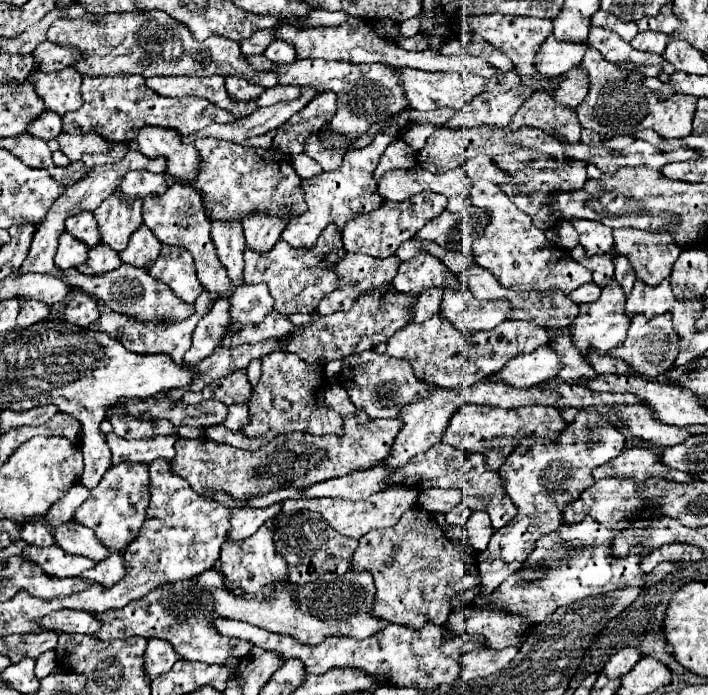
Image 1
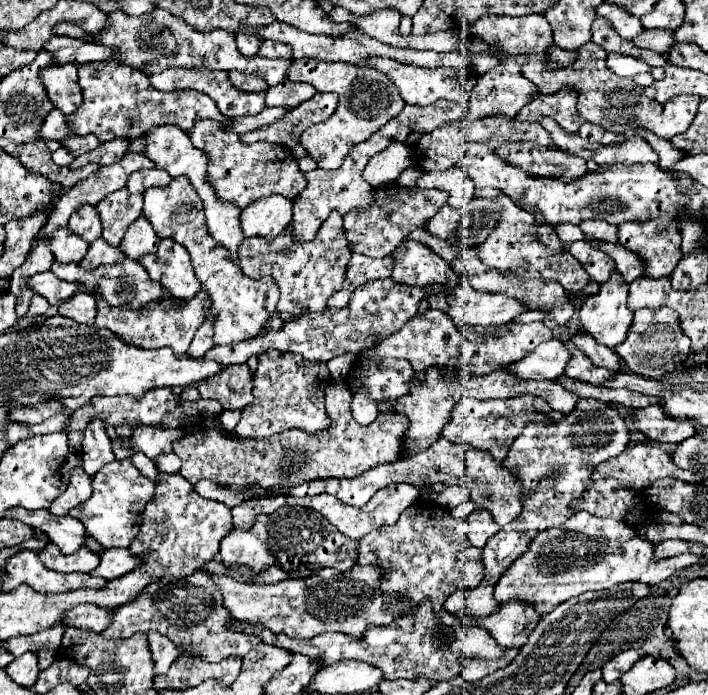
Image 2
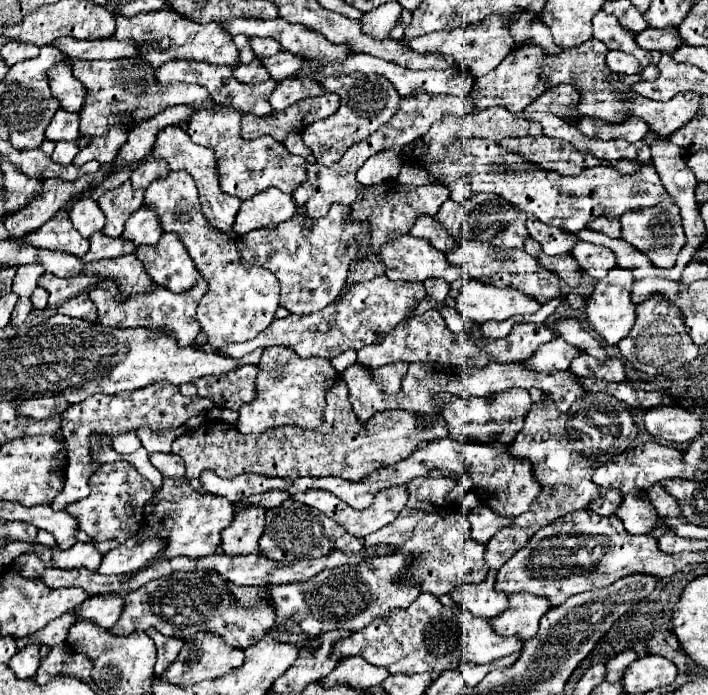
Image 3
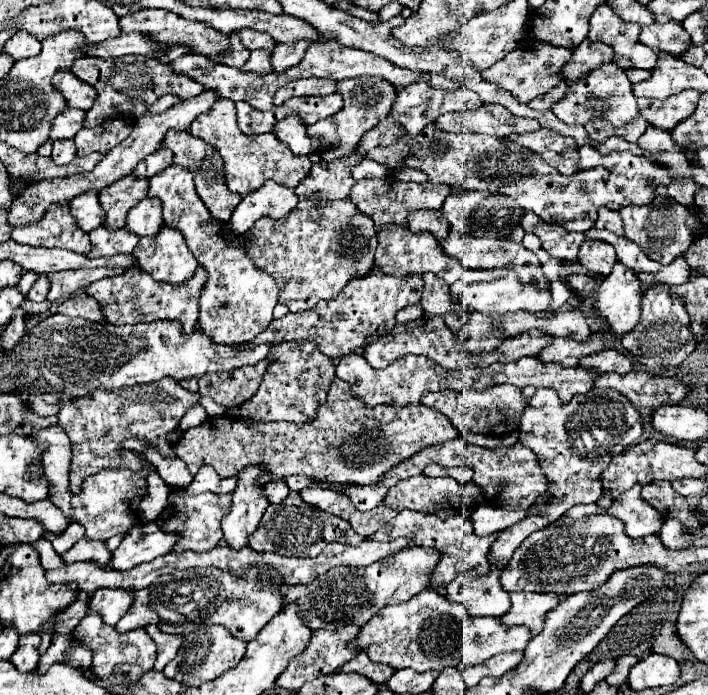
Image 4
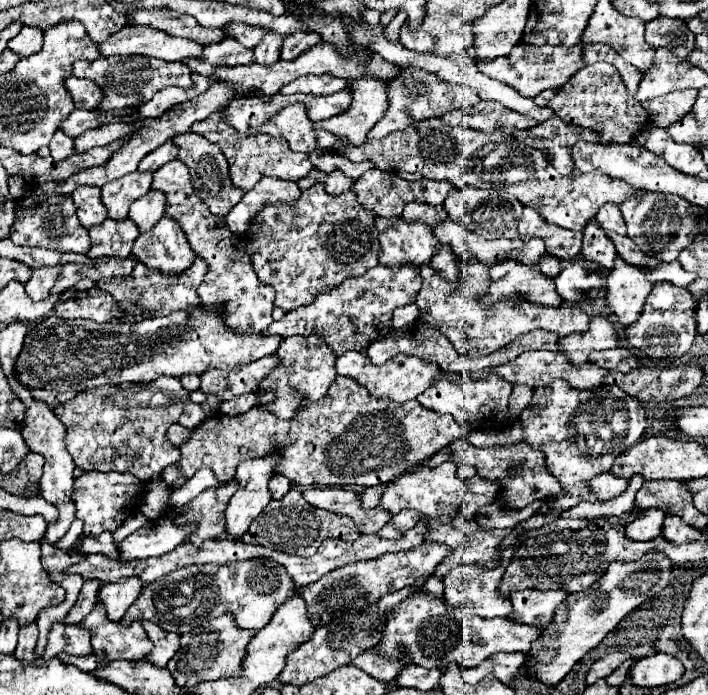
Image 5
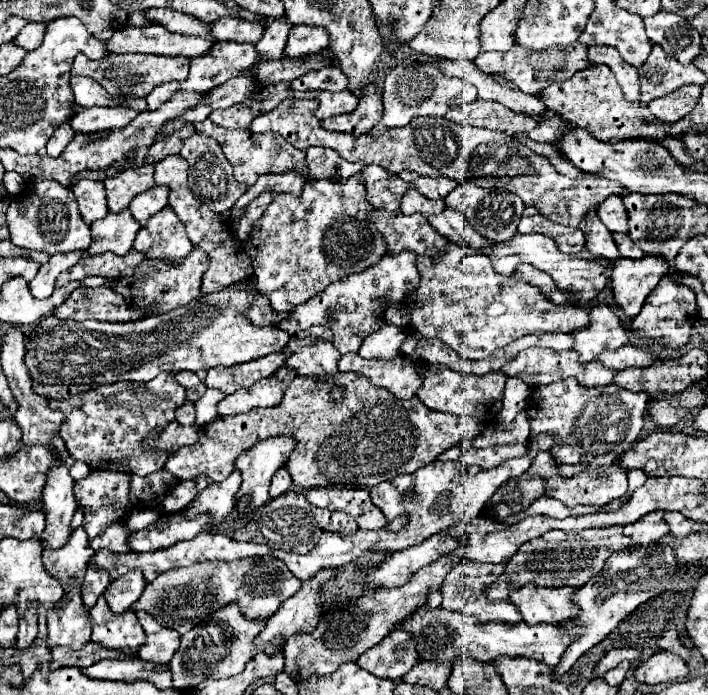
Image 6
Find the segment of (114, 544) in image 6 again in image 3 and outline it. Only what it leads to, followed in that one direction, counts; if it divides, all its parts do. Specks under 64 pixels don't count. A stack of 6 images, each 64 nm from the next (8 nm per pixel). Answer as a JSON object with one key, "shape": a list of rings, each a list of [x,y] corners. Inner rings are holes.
{"shape":[[[78,542],[76,548],[70,548],[68,552],[60,552],[56,546],[52,548],[52,566],[60,570],[72,570],[72,568],[98,570],[100,560],[102,554],[92,544]]]}

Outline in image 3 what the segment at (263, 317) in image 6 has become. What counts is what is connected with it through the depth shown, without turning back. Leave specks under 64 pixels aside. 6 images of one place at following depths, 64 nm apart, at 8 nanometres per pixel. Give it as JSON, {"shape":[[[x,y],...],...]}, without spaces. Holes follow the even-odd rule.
{"shape":[[[170,172],[168,178],[156,180],[150,184],[144,194],[144,204],[156,210],[160,228],[164,232],[176,232],[184,242],[190,258],[196,264],[200,276],[208,282],[208,292],[200,300],[198,306],[198,322],[202,330],[208,334],[208,344],[212,348],[222,348],[232,342],[246,342],[256,338],[264,328],[274,320],[280,284],[272,272],[264,272],[262,268],[246,270],[240,264],[240,254],[232,240],[224,240],[220,232],[212,232],[212,226],[204,220],[200,212],[198,190],[194,186],[192,176],[188,172]]]}

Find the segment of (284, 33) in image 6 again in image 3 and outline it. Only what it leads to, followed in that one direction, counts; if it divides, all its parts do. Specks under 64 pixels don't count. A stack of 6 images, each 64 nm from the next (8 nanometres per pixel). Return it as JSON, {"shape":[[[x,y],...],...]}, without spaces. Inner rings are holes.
{"shape":[[[254,58],[250,64],[242,64],[236,66],[232,70],[232,74],[236,76],[236,80],[240,80],[242,84],[260,84],[264,80],[268,80],[268,70],[260,64],[260,58]]]}

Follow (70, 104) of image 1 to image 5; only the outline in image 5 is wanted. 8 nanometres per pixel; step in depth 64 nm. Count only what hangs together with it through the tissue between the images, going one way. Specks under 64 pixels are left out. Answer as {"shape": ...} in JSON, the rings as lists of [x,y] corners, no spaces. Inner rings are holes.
{"shape":[[[68,76],[64,82],[66,90],[72,94],[74,106],[76,108],[84,108],[84,110],[94,110],[96,104],[100,104],[100,88],[96,88],[96,84],[92,84],[90,80],[84,78],[76,78],[76,76]]]}

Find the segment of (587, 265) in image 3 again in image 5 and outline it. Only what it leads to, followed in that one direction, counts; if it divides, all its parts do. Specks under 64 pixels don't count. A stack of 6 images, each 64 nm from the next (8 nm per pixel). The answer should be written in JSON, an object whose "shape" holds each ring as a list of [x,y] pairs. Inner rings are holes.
{"shape":[[[596,222],[588,224],[588,228],[584,230],[584,244],[582,244],[582,256],[588,262],[598,264],[604,270],[612,270],[614,268],[614,260],[616,256],[616,248],[612,244],[612,240],[608,240],[604,236],[604,230],[600,230],[600,226]]]}

